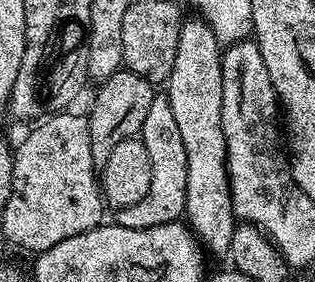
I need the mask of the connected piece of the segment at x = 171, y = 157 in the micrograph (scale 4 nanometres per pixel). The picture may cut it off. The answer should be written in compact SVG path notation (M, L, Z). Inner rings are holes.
M156 96L148 108L148 116L144 116L144 124L140 131L144 148L148 148L148 160L152 160L152 185L148 188L148 196L128 208L117 211L117 225L124 228L156 228L156 224L168 224L179 221L186 212L186 193L188 192L188 152L184 152L184 139L180 136L180 128L176 124L172 104L165 96Z

